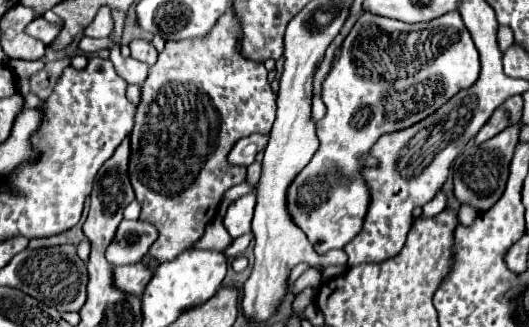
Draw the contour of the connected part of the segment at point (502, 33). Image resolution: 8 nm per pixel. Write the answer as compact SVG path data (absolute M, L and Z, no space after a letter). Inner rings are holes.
M499 26L497 43L499 43L499 49L505 53L513 45L513 31L507 26Z

